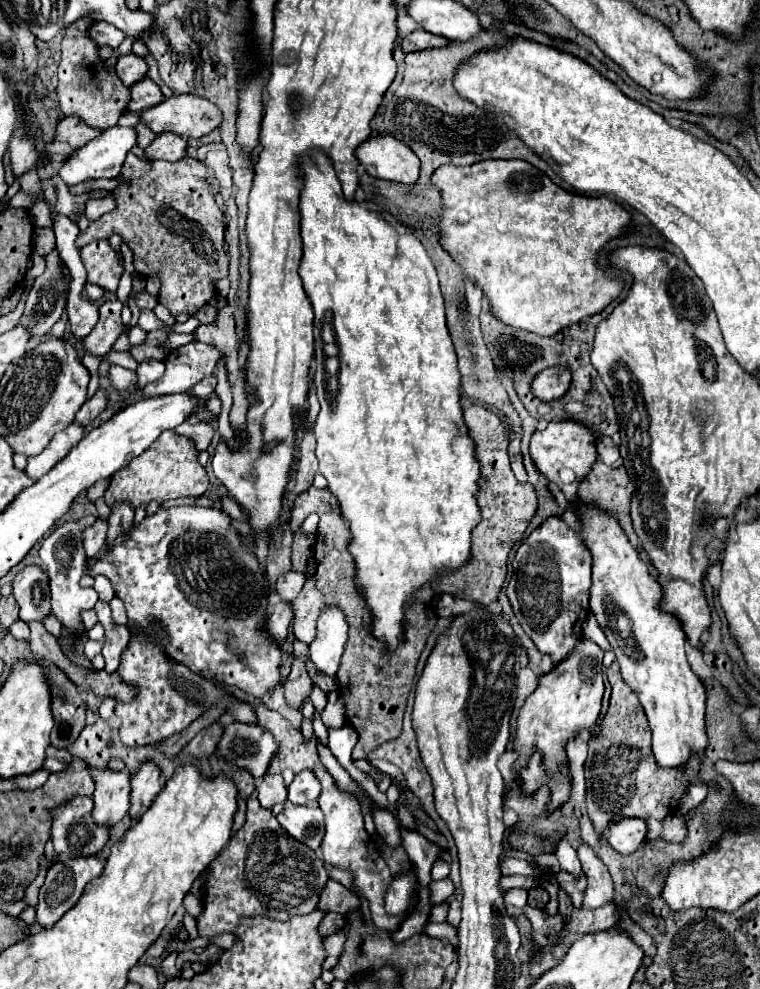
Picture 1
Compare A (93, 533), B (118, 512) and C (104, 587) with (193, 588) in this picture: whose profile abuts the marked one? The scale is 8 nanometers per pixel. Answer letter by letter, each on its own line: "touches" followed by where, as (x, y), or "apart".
A: touches (101, 551)
B: touches (120, 534)
C: touches (108, 581)

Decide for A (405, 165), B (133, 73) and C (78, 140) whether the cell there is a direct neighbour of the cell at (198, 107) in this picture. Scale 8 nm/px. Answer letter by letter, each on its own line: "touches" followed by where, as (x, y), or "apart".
A: apart
B: apart
C: apart

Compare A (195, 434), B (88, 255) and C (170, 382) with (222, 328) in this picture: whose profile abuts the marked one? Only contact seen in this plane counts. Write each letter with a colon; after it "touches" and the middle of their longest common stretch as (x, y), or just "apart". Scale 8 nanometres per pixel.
A: apart
B: apart
C: touches (211, 344)

